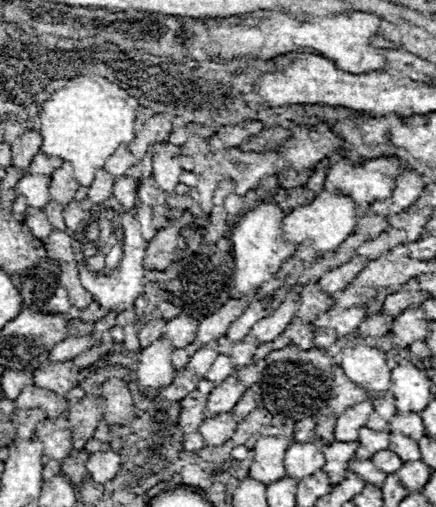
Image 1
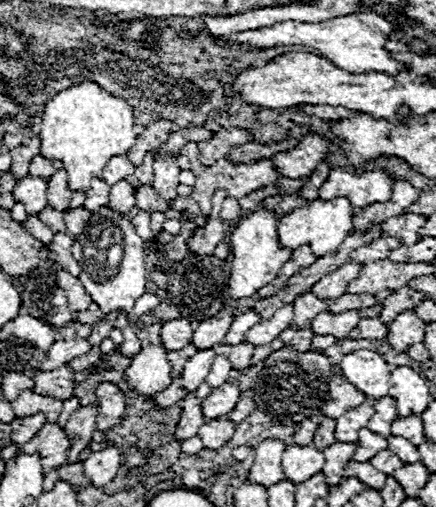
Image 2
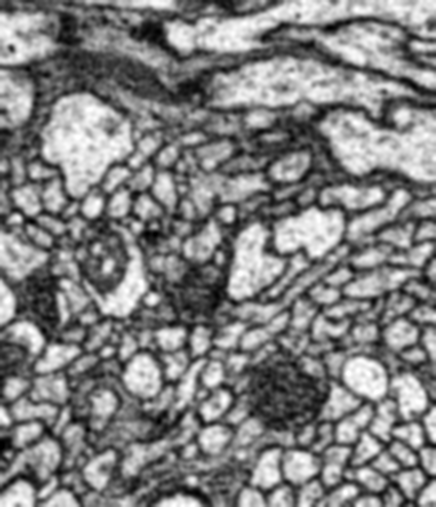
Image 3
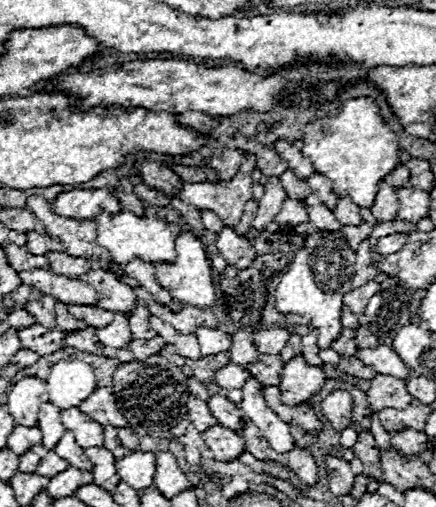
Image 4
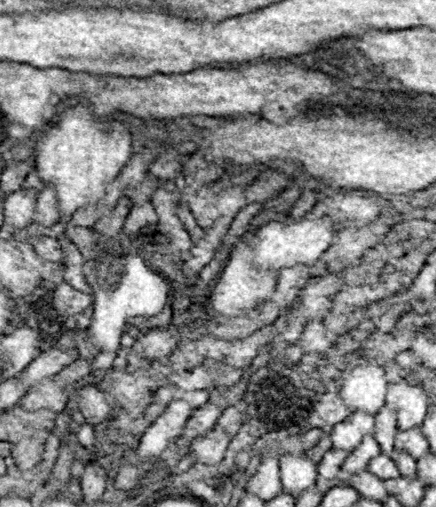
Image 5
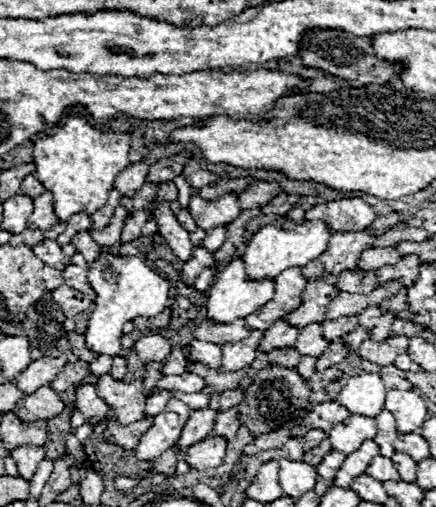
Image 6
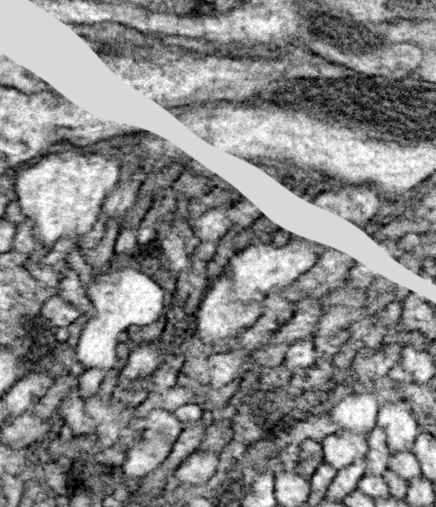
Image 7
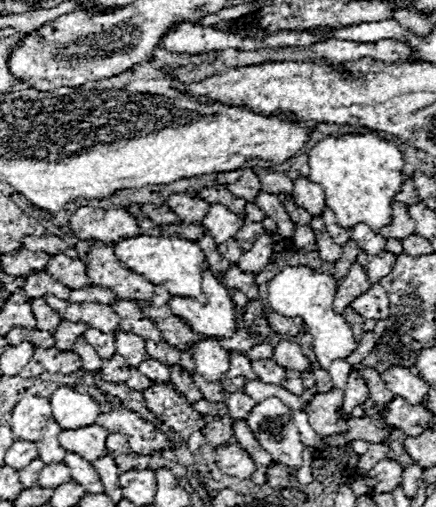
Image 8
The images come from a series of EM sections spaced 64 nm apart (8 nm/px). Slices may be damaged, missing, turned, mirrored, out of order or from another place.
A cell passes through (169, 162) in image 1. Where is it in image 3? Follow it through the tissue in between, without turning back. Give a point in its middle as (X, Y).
(164, 188)

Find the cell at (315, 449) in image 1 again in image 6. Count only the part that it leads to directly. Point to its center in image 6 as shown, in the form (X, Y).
(297, 477)

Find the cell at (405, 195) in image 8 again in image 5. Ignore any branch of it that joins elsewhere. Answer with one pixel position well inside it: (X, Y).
(33, 182)

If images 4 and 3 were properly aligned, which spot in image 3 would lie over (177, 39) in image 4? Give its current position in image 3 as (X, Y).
(258, 39)

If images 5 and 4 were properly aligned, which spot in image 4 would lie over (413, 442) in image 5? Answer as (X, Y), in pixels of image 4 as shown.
(22, 442)

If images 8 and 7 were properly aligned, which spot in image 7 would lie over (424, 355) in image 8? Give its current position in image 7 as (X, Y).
(4, 366)

